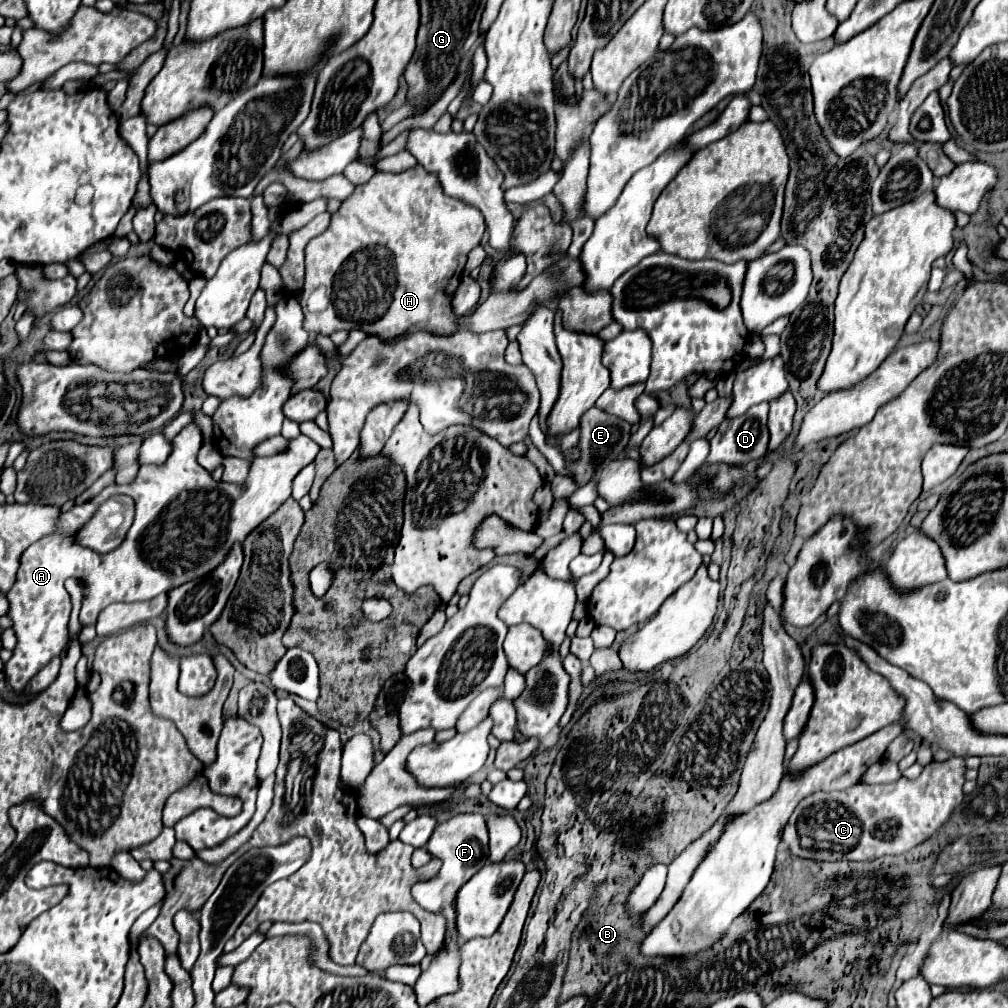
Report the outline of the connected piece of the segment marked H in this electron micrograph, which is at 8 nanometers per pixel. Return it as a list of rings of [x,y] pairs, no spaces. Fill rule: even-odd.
[[[416,165],[402,173],[376,173],[342,201],[340,209],[332,215],[330,227],[306,247],[306,277],[304,293],[300,295],[306,329],[322,335],[362,329],[384,341],[416,331],[438,337],[454,335],[458,317],[452,311],[452,297],[462,281],[468,251],[480,243],[484,229],[482,213],[462,199],[446,195],[438,177],[424,171],[424,167]],[[316,287],[326,287],[330,297],[324,311],[312,313],[306,307],[306,299]]]

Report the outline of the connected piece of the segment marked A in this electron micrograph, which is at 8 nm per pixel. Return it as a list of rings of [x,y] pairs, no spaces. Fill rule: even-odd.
[[[196,423],[186,425],[172,439],[174,451],[164,463],[142,465],[132,483],[112,483],[94,499],[74,505],[60,517],[54,535],[40,539],[40,543],[24,551],[16,581],[8,591],[8,615],[14,621],[18,645],[12,659],[4,665],[4,675],[14,691],[22,691],[28,679],[68,645],[70,597],[64,589],[68,577],[78,579],[82,585],[80,623],[92,625],[98,613],[114,601],[148,601],[192,581],[194,575],[206,575],[224,561],[236,541],[242,543],[252,527],[258,527],[290,497],[292,479],[300,469],[312,463],[320,451],[310,437],[300,435],[288,443],[286,451],[254,459],[244,483],[216,483],[210,471],[196,461],[200,439],[200,427]],[[112,495],[132,495],[136,501],[136,519],[118,549],[94,555],[94,551],[76,545],[72,535],[80,531],[82,521],[90,521],[96,509]]]

